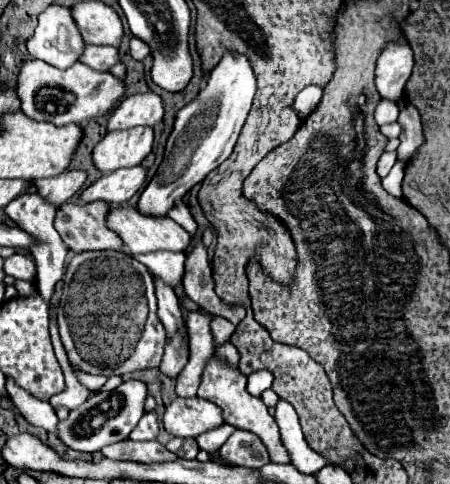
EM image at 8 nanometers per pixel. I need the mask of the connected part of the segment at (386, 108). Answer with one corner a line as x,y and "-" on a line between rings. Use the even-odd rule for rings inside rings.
380,98
378,106
376,106
376,122
378,124
390,124
396,122
398,118
398,106
394,100
388,98

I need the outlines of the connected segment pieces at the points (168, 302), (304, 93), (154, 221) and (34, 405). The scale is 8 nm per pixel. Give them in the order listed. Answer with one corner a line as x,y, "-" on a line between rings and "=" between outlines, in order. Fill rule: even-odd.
154,278
154,286
156,286
156,298
158,298
158,316
164,322
164,328
168,332
168,340
170,340
170,336
182,328
182,322
184,322
182,310
178,306
178,298
176,298
172,286
168,286
160,278
=
310,85
300,91
300,94
294,98
294,112
304,120
306,116
315,110
323,94
323,88
316,85
=
110,206
108,216
106,216
106,226
116,232
124,246
128,246
130,252
138,254
138,252
154,252
154,250
172,250
172,252
182,252
188,248
190,244
190,234
178,226
174,220
170,220
168,216
146,216
140,214
136,208
132,206
=
12,378
6,380
6,390
8,390
8,396
14,402
16,410
20,412
20,416
24,416
26,422
30,422
32,426
40,426
40,428
56,434
58,420
56,420
56,412
50,406
50,402
32,398
32,394
26,392
26,390
22,390
18,384
14,384

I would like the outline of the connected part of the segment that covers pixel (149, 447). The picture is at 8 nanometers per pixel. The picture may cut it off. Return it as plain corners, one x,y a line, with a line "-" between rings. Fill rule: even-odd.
116,442
100,450
106,458
110,460
130,460
130,462
164,462
164,460
174,460
176,454
166,450
160,442

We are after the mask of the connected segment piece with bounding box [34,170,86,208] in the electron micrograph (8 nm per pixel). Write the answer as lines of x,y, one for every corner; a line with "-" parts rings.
72,170
72,172
60,174
56,178
34,180
34,186
36,186
36,190
40,190
40,196
44,200
48,200
56,208
60,208
70,196
74,196
82,188
84,180
86,180
86,172

